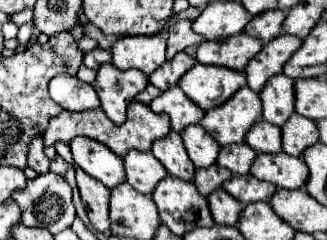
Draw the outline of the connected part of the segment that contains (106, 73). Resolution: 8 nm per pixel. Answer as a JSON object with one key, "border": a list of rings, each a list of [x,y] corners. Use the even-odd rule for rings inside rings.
{"border":[[[106,63],[98,69],[94,89],[102,101],[102,111],[110,121],[122,125],[126,121],[128,103],[144,91],[148,77],[142,71],[118,71],[112,63]]]}

